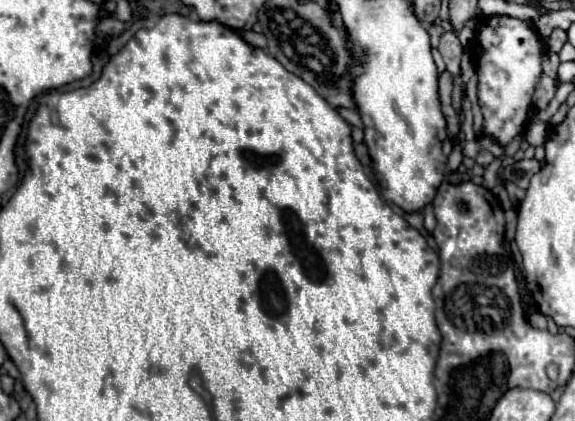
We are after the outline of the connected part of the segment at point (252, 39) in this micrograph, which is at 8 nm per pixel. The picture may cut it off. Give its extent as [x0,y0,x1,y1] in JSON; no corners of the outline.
[236,31,266,48]

